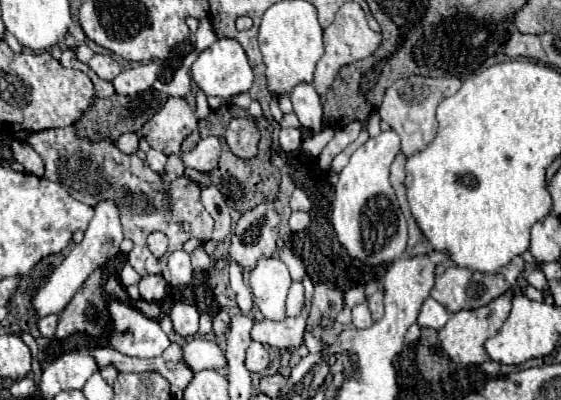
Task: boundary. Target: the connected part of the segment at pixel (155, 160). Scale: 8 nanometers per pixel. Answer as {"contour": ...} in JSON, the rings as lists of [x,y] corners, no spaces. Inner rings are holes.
{"contour":[[[149,150],[147,152],[147,162],[149,162],[149,166],[153,166],[153,172],[161,172],[163,170],[163,166],[165,166],[165,162],[167,162],[167,156],[163,154],[163,152],[157,152],[157,150]]]}

